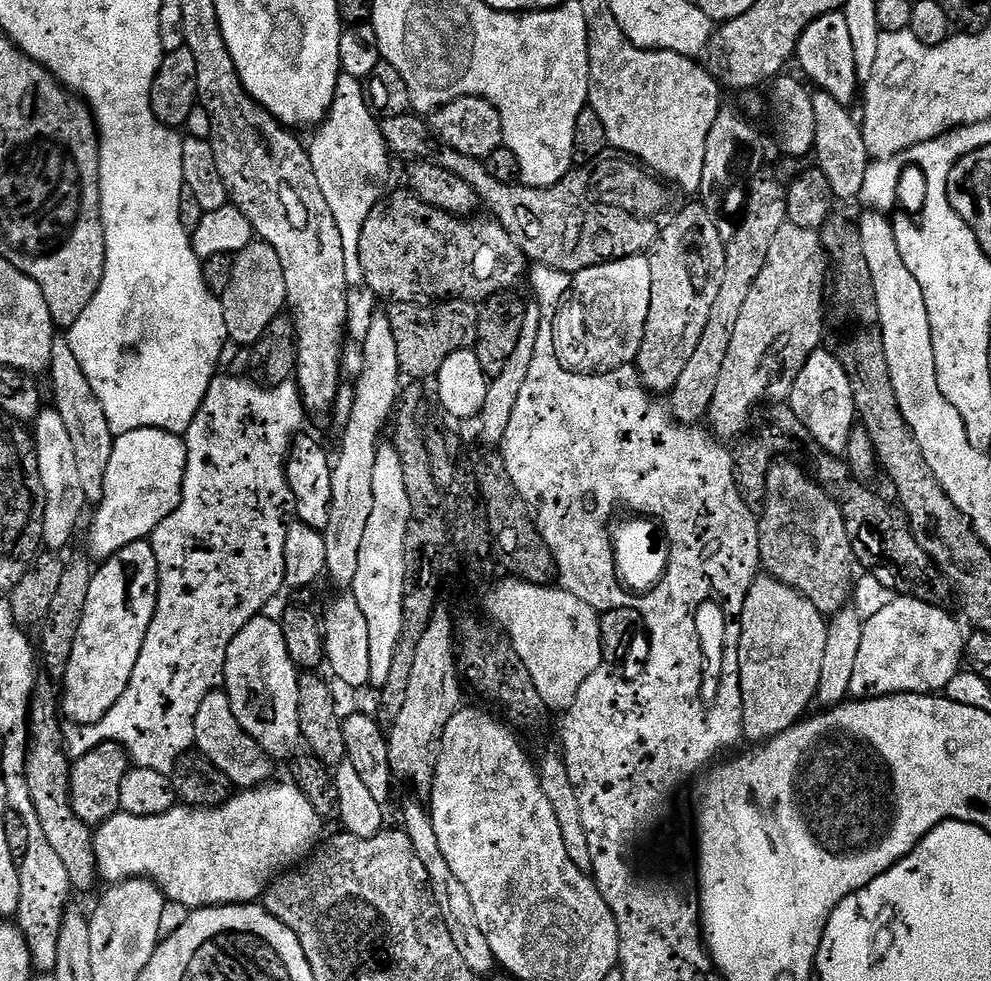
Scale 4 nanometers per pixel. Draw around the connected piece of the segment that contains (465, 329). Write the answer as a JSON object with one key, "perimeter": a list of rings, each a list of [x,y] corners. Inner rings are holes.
{"perimeter":[[[449,298],[426,304],[389,303],[387,308],[386,319],[390,330],[394,330],[400,371],[405,377],[413,376],[416,380],[435,377],[450,354],[476,347],[480,309],[473,301]]]}

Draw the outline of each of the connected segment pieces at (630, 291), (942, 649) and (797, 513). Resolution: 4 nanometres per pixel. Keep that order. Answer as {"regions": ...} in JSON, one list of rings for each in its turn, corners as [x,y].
{"regions":[[[[647,255],[627,256],[587,268],[575,273],[573,280],[576,281],[571,281],[566,297],[569,308],[561,307],[551,317],[552,349],[556,351],[560,365],[570,372],[603,374],[614,372],[624,364],[632,364],[642,346],[642,338],[646,334],[646,318],[650,314],[650,262]]],[[[903,594],[875,610],[872,617],[864,620],[854,678],[850,678],[851,695],[875,698],[903,692],[943,693],[962,668],[966,632],[960,629],[959,622],[943,612],[943,607]]],[[[780,458],[768,469],[768,475],[762,481],[762,497],[764,496],[764,513],[758,516],[760,525],[760,563],[763,571],[781,580],[786,586],[798,590],[826,618],[841,612],[849,603],[854,592],[854,573],[852,574],[852,556],[854,549],[852,540],[846,530],[846,522],[842,510],[818,486],[801,465],[791,458]]]]}

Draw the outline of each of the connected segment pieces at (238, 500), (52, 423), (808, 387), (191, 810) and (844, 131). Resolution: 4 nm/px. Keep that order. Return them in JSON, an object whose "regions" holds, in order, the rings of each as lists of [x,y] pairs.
{"regions":[[[[217,375],[210,382],[204,400],[200,403],[200,409],[197,410],[196,417],[190,422],[188,431],[183,433],[182,439],[188,457],[186,458],[184,488],[181,490],[181,504],[153,530],[150,537],[154,558],[158,562],[158,602],[156,603],[156,613],[150,622],[150,630],[146,630],[146,642],[142,642],[142,654],[138,654],[138,666],[134,666],[134,674],[130,678],[122,698],[118,698],[118,702],[108,711],[106,718],[102,718],[97,724],[68,722],[61,727],[61,739],[71,759],[88,754],[94,746],[111,742],[122,745],[124,751],[128,753],[129,761],[135,767],[158,770],[165,774],[171,773],[172,765],[195,745],[194,718],[198,712],[198,706],[202,704],[202,698],[221,683],[230,642],[248,625],[248,621],[255,620],[265,611],[264,603],[279,588],[285,587],[284,551],[286,550],[286,530],[289,521],[284,520],[284,503],[287,502],[288,504],[290,500],[285,460],[288,459],[289,449],[292,447],[293,441],[301,431],[300,423],[306,419],[306,413],[304,405],[300,403],[300,390],[295,383],[285,382],[265,386],[263,383],[261,383],[262,385],[255,384],[254,381],[246,379],[248,378],[243,375]]],[[[52,406],[37,413],[34,427],[34,443],[38,458],[38,474],[44,487],[44,538],[43,543],[49,549],[61,550],[72,540],[76,532],[76,523],[80,520],[80,511],[84,508],[86,485],[78,478],[77,461],[74,459],[73,445],[66,431],[62,415]]],[[[821,346],[810,354],[806,366],[802,366],[794,382],[787,403],[791,404],[794,414],[802,418],[802,426],[814,434],[822,450],[835,456],[847,453],[850,434],[858,424],[854,394],[850,390],[850,378],[846,378],[846,370],[842,370],[838,358],[834,358],[827,347]]],[[[269,782],[237,791],[214,808],[174,806],[168,812],[153,816],[117,812],[99,825],[92,837],[99,879],[108,880],[109,885],[114,885],[121,880],[147,878],[160,887],[168,900],[178,902],[189,910],[259,901],[277,876],[299,865],[322,840],[322,819],[302,790],[291,782],[276,783]]],[[[816,90],[811,95],[815,121],[815,167],[819,168],[826,176],[832,195],[837,201],[855,201],[862,188],[862,180],[870,163],[864,135],[860,129],[861,121],[857,117],[855,120],[848,113],[849,109],[845,105],[839,104],[829,92]]]]}

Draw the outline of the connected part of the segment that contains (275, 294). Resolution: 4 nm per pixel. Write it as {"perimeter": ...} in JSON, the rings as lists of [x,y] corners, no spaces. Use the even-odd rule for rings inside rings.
{"perimeter":[[[253,242],[235,253],[232,273],[222,299],[228,340],[236,346],[253,346],[262,338],[266,326],[285,311],[288,303],[286,278],[278,254],[268,244]]]}

